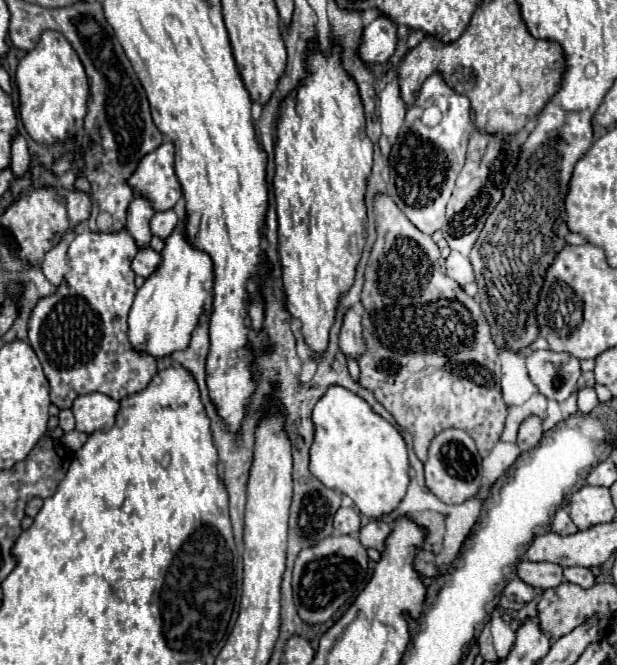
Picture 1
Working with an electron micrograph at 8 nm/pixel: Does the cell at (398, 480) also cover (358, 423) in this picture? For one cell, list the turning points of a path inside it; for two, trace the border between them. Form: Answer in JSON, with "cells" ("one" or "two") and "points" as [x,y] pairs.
{"cells":"one","points":[[395,463]]}

